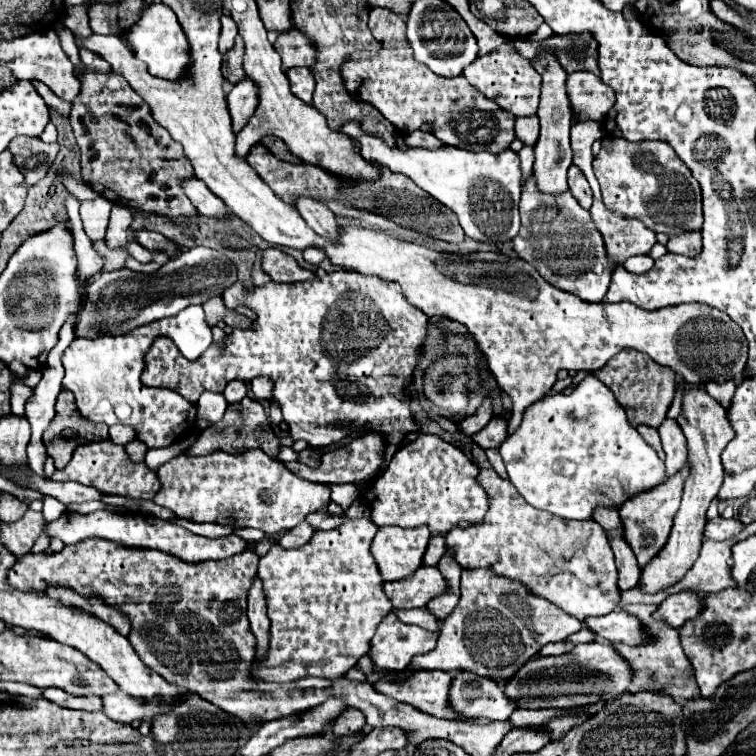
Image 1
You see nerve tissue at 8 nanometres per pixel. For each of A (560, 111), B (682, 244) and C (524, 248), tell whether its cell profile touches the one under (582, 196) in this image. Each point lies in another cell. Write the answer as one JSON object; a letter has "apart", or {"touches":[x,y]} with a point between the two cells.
{"A":{"touches":[567,176]},"B":"apart","C":{"touches":[577,200]}}

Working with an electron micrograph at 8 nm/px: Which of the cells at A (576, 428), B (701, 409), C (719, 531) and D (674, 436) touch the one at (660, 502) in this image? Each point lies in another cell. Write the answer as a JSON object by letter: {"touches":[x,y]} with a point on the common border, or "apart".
{"A":{"touches":[642,493]},"B":{"touches":[673,518]},"C":"apart","D":{"touches":[676,471]}}

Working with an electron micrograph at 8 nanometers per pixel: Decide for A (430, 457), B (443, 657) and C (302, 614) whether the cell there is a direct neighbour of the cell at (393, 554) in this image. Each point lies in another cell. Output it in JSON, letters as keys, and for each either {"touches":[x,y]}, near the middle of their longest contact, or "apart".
{"A":{"touches":[408,528]},"B":"apart","C":{"touches":[374,559]}}

